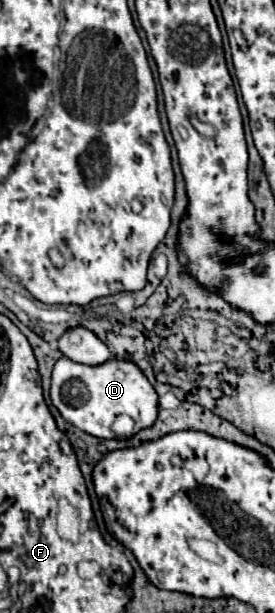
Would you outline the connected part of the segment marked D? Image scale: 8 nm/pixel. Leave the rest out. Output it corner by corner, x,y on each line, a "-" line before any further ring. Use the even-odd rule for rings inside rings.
61,357
53,367
49,395
51,403
67,423
99,439
113,439
111,423
117,413
127,413
135,421
135,433
151,427
159,415
159,401
153,385
139,367
125,359
109,359
103,367
87,367

